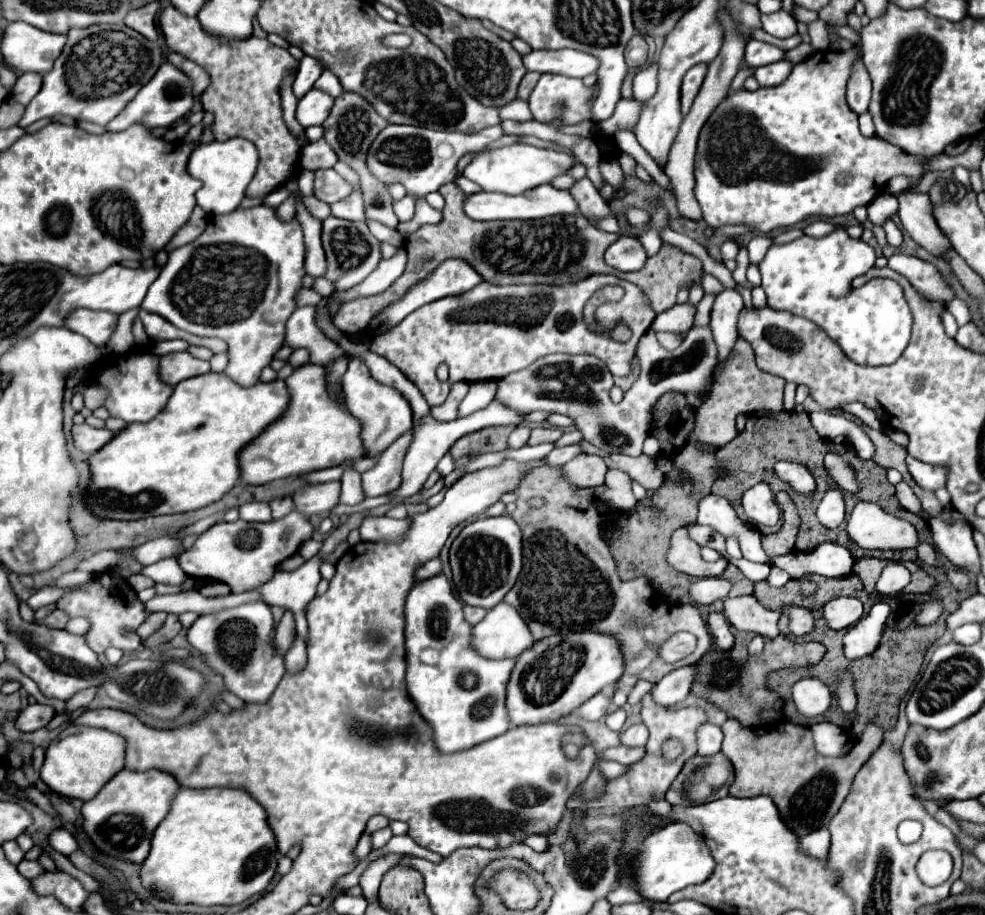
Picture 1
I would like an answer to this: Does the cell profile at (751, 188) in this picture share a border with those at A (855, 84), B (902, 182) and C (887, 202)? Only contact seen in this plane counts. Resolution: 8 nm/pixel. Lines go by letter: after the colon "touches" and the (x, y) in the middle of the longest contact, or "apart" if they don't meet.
A: touches (846, 90)
B: touches (895, 176)
C: touches (875, 197)

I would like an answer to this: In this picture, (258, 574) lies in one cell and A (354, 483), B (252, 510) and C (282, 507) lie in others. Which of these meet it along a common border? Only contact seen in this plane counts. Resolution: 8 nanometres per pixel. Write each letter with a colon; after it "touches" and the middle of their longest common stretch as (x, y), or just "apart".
A: touches (339, 492)
B: touches (254, 521)
C: touches (289, 513)

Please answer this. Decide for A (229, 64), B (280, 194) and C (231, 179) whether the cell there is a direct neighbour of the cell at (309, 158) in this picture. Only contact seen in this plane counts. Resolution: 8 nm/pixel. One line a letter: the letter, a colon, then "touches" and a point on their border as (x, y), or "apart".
A: touches (299, 153)
B: apart
C: apart

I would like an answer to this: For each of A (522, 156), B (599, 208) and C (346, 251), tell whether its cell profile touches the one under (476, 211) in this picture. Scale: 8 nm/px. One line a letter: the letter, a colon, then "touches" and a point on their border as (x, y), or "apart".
A: touches (515, 194)
B: touches (575, 199)
C: apart

